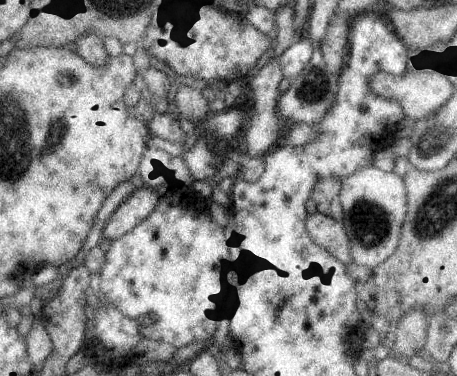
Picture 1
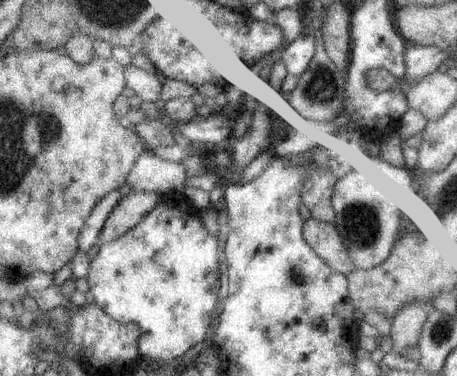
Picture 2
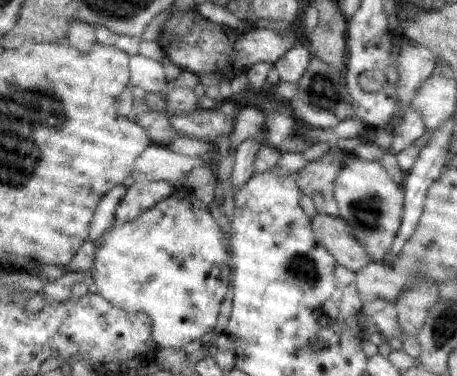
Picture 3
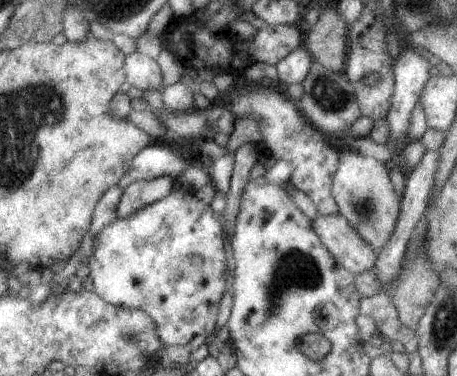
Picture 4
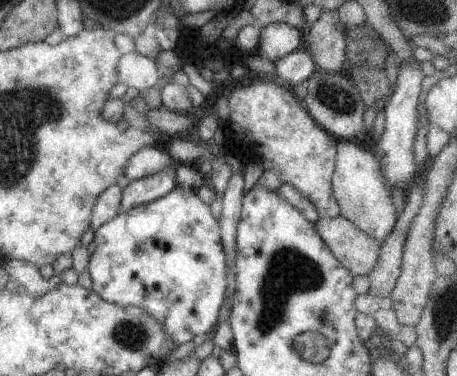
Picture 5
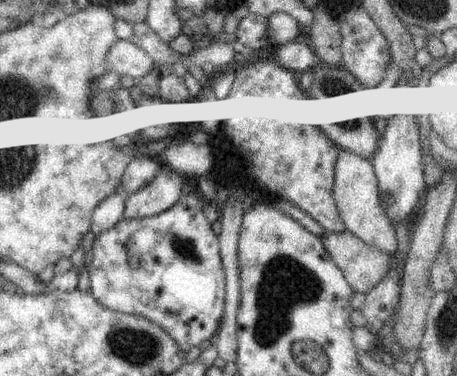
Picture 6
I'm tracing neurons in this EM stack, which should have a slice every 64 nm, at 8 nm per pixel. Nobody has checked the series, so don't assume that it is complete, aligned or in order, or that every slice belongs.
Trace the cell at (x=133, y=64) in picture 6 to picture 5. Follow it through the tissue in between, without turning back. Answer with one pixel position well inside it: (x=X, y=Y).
(x=136, y=71)

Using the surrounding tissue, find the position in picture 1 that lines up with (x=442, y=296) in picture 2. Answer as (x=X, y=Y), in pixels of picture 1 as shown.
(x=447, y=291)

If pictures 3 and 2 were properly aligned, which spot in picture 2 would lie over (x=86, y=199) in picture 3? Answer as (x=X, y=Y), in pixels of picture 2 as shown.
(x=76, y=208)

